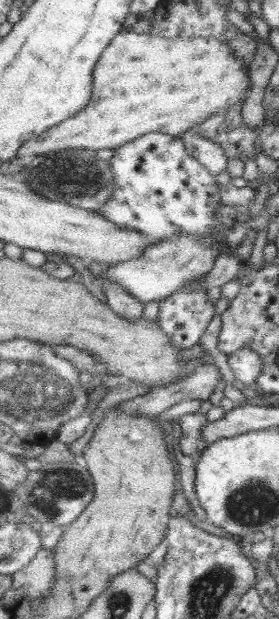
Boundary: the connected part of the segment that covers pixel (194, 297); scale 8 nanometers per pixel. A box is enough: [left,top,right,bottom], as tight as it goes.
[158,275,216,349]

